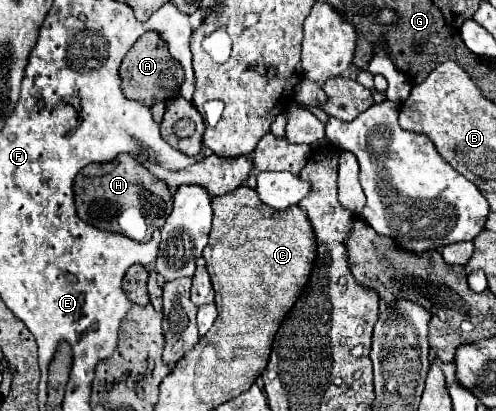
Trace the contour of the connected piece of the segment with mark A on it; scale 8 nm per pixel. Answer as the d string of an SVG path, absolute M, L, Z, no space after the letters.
M146 31L134 43L134 47L128 51L128 55L122 61L120 75L124 81L122 83L124 95L128 99L138 99L146 105L178 97L180 85L184 81L184 69L180 67L180 63L176 63L176 59L172 59L172 55L168 55L168 45L160 39L160 35L156 35L156 31Z

